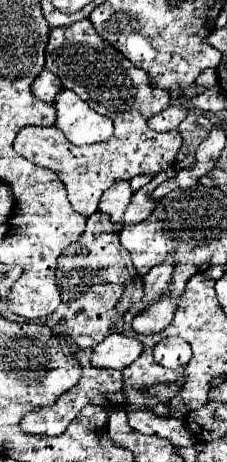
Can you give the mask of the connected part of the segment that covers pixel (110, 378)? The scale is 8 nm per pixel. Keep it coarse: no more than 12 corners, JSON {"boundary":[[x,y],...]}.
{"boundary":[[78,348],[82,366],[74,388],[52,406],[22,416],[30,436],[60,436],[86,404],[122,408],[122,372],[92,368],[90,348]]}

